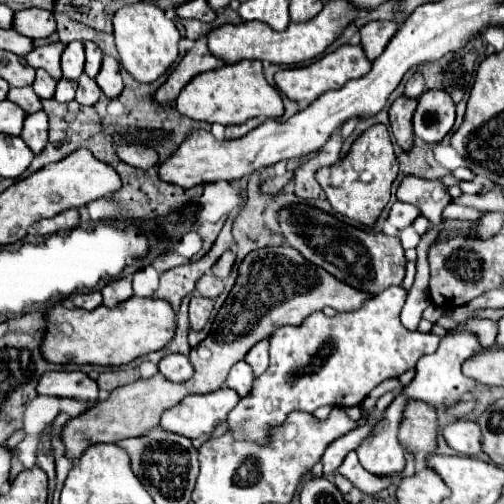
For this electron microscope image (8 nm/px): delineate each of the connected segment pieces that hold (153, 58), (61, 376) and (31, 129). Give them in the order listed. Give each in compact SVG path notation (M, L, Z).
M137 1L133 5L123 5L113 15L113 35L119 51L121 65L141 83L151 83L163 75L177 59L179 49L179 31L171 19L165 17L165 11L149 1Z
M47 371L39 377L37 383L39 395L53 395L81 401L95 401L97 391L99 391L97 383L81 371Z
M43 111L31 113L25 117L21 139L27 143L27 147L37 155L45 143L47 143L47 117Z

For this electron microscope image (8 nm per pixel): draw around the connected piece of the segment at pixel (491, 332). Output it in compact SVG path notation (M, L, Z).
M473 319L473 321L467 321L467 329L471 329L471 333L477 337L481 347L491 347L495 343L497 327L495 327L493 321L489 321L489 319Z

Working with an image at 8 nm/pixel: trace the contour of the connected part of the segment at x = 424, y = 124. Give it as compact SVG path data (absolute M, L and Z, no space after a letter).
M427 89L419 97L415 115L413 115L413 131L425 143L441 141L455 123L455 103L449 93L443 89Z

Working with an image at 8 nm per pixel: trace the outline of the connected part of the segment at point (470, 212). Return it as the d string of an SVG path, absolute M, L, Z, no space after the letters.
M447 205L443 209L443 219L469 219L469 221L475 221L481 215L483 213L479 213L475 209L469 209L469 207L461 207L461 205Z

